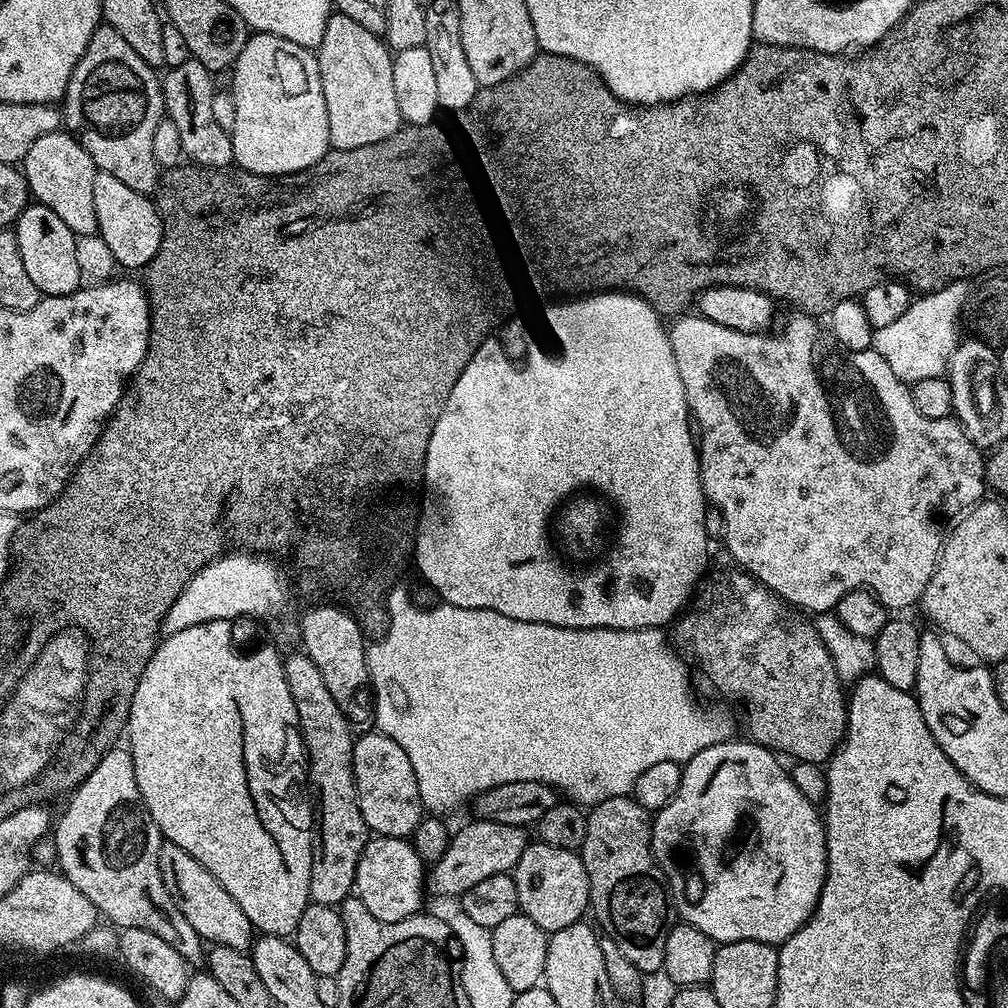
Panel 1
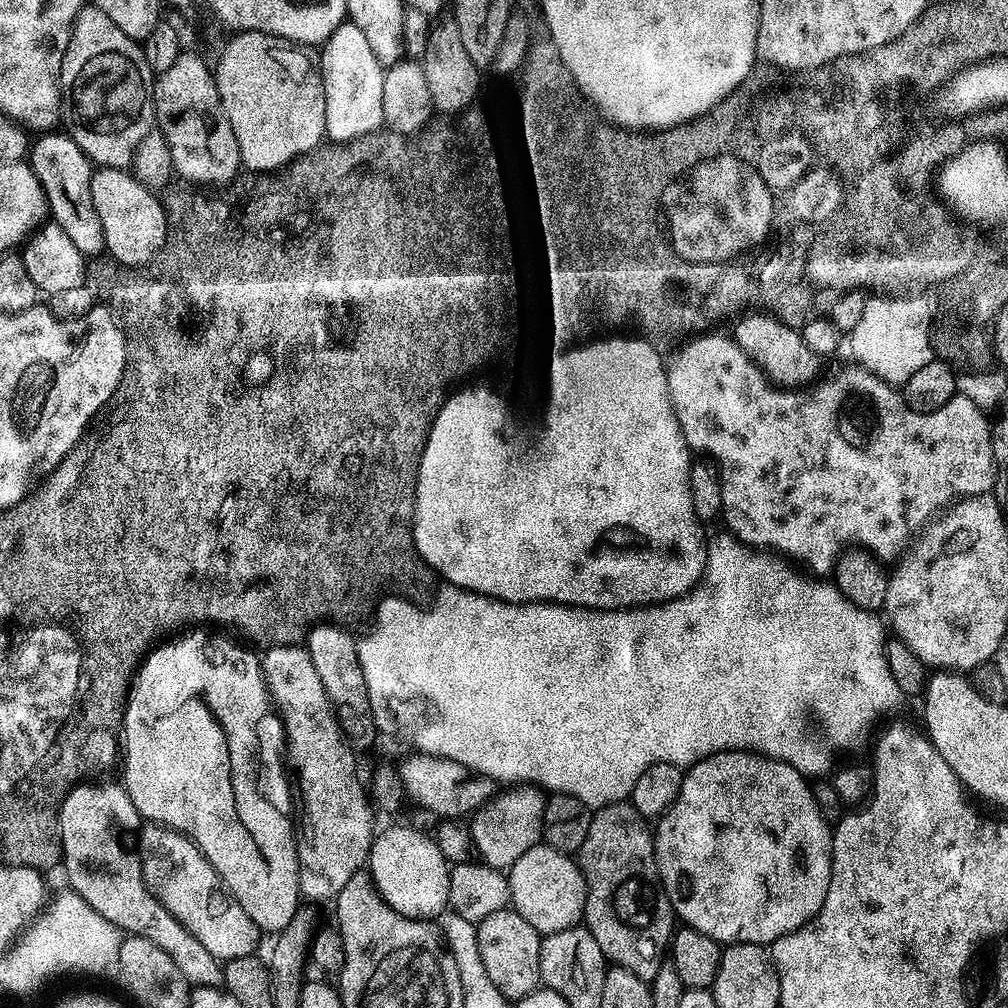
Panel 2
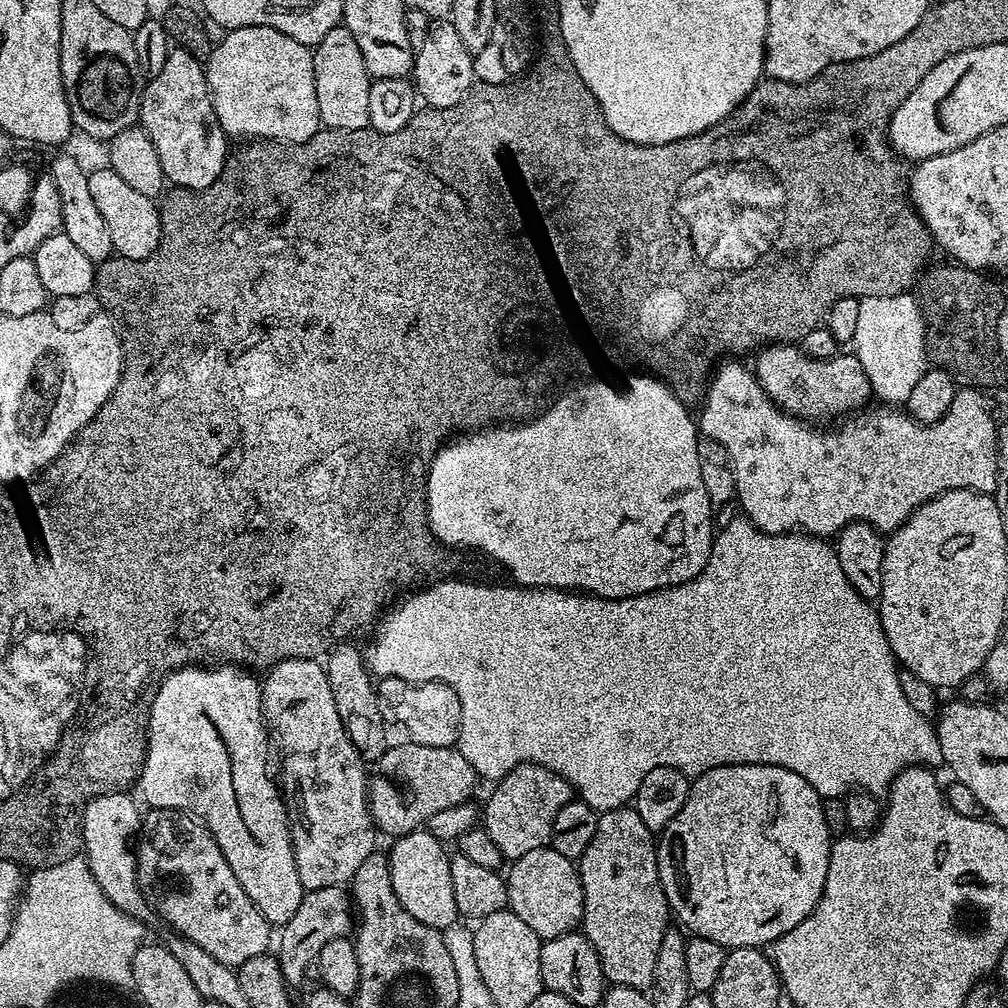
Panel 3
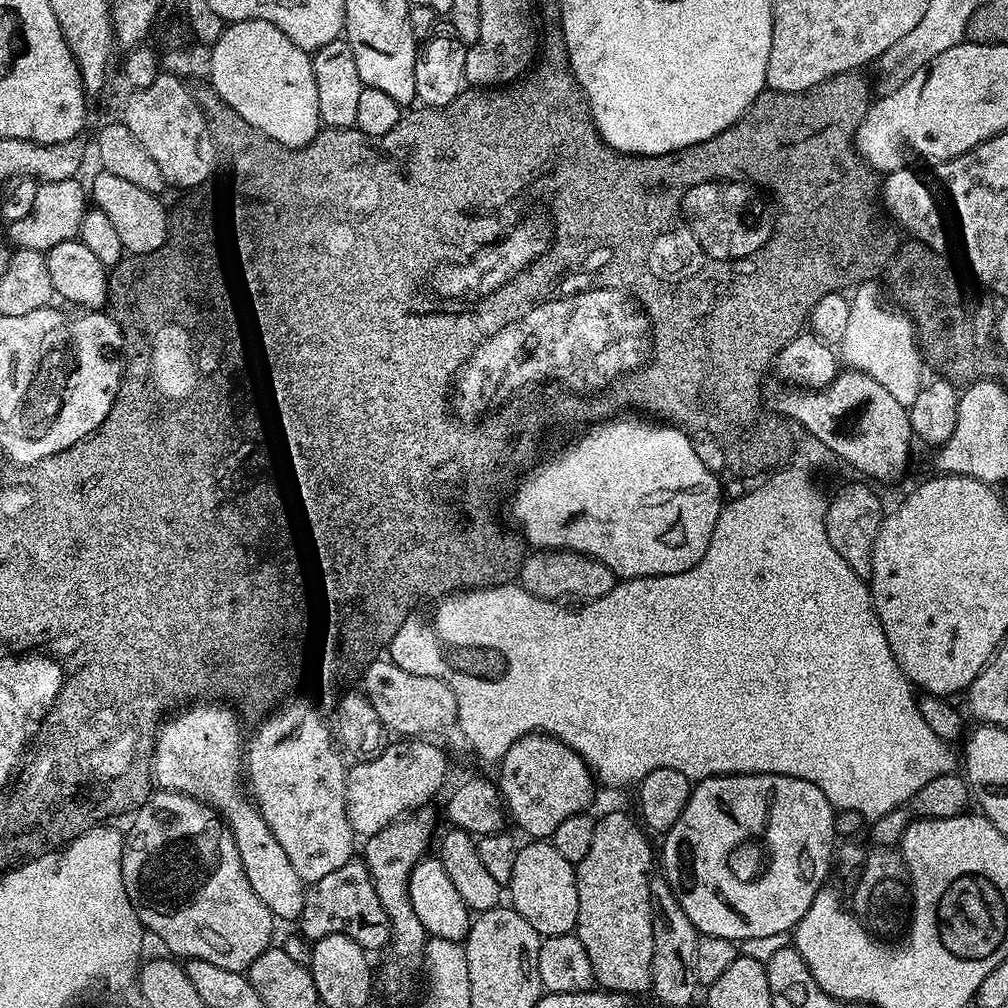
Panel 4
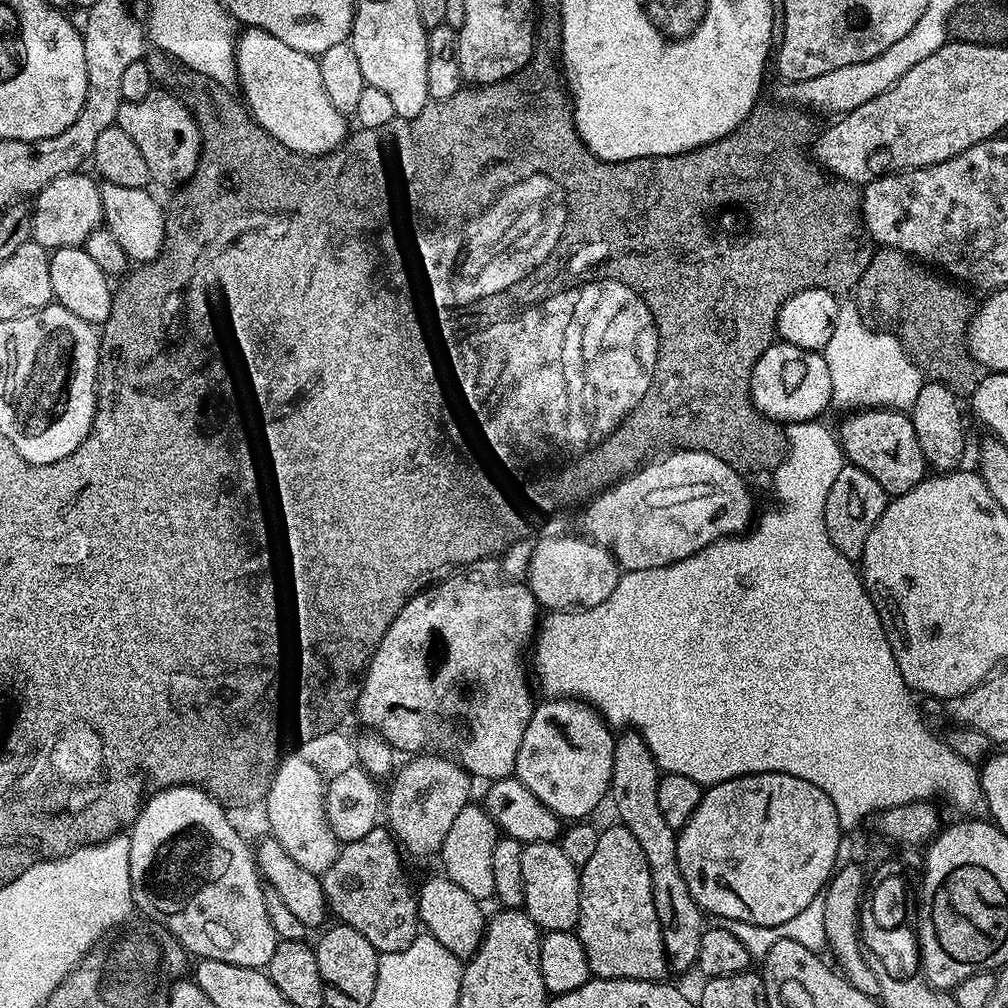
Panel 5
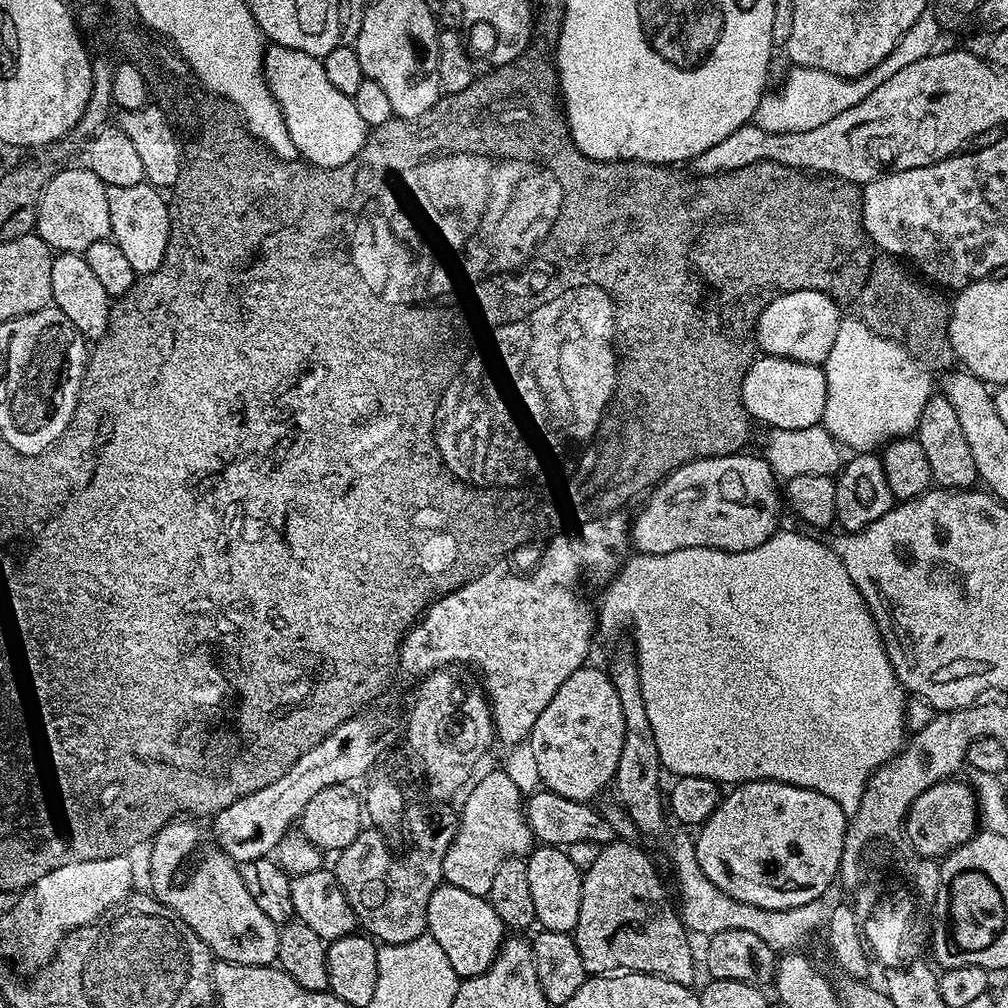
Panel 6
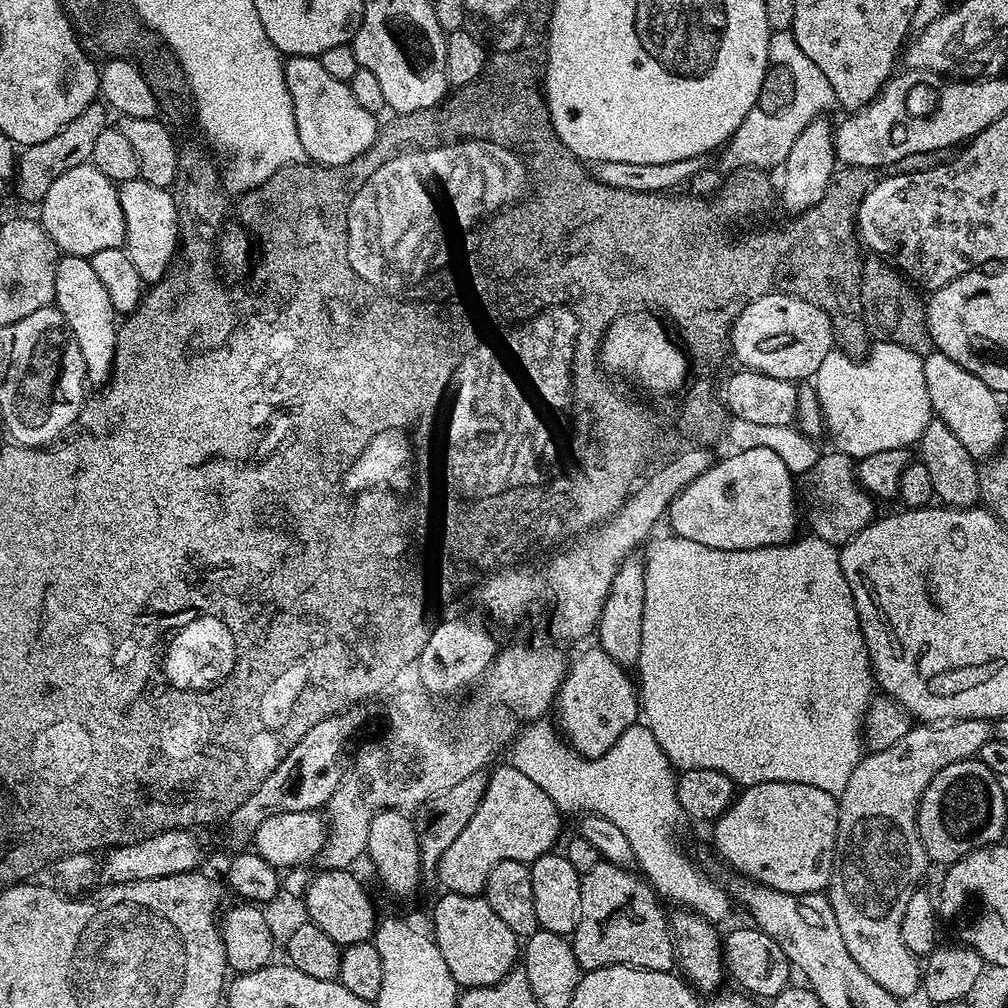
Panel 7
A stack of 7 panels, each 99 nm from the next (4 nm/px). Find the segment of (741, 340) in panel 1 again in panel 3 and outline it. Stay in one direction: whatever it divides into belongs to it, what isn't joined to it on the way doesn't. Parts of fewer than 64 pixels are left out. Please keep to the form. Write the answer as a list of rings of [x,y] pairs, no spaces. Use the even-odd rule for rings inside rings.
[[[724,362],[719,365],[721,368],[713,374],[712,381],[709,382],[708,389],[704,392],[704,405],[700,408],[698,428],[703,435],[705,432],[718,447],[724,448],[729,462],[732,463],[732,476],[736,479],[736,496],[740,499],[741,510],[744,511],[741,513],[764,532],[787,534],[793,530],[799,530],[821,538],[832,538],[852,521],[860,520],[863,524],[872,524],[882,534],[891,534],[908,521],[915,508],[920,508],[925,502],[934,499],[935,496],[942,495],[943,492],[969,488],[971,492],[995,493],[996,479],[998,478],[998,458],[996,457],[998,420],[994,412],[988,409],[987,402],[980,397],[983,395],[977,389],[967,386],[961,387],[954,394],[954,402],[950,402],[950,410],[946,410],[946,414],[932,424],[923,424],[921,420],[915,420],[913,416],[908,415],[907,411],[896,406],[879,406],[880,408],[868,406],[849,415],[852,416],[849,420],[841,419],[839,421],[840,428],[832,428],[836,426],[809,426],[805,421],[790,416],[787,412],[777,408],[776,404],[762,390],[753,369],[751,367],[743,368],[742,365],[744,364],[740,362]]]

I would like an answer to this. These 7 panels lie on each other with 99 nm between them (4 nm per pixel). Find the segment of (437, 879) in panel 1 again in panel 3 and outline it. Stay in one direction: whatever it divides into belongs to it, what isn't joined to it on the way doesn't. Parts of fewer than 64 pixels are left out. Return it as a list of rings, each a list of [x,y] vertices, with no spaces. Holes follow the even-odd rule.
[[[520,764],[510,770],[501,780],[495,781],[492,797],[482,804],[482,827],[494,838],[494,846],[503,854],[505,861],[511,862],[522,858],[522,854],[530,854],[530,850],[545,847],[552,839],[554,814],[562,810],[574,798],[574,789],[560,773],[552,772],[541,764]]]

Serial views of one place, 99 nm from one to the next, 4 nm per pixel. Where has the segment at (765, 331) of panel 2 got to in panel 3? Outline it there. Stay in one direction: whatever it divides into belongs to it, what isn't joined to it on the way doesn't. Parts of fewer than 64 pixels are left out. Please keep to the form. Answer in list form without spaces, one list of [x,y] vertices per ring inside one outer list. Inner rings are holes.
[[[769,344],[755,356],[754,375],[762,390],[777,408],[805,422],[835,421],[841,415],[840,408],[860,410],[871,401],[868,399],[873,399],[870,378],[866,378],[866,370],[862,370],[862,362],[855,354],[816,359],[791,344]]]

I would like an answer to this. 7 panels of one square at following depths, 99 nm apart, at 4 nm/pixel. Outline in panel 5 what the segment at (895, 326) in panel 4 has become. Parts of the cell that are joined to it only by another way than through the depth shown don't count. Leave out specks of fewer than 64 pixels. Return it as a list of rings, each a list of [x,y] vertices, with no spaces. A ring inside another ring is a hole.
[[[852,302],[840,304],[834,334],[830,334],[830,342],[826,342],[823,356],[833,383],[831,403],[835,407],[848,408],[844,410],[911,410],[914,398],[918,398],[918,390],[922,390],[926,382],[920,367],[908,357],[898,338],[869,326]]]

